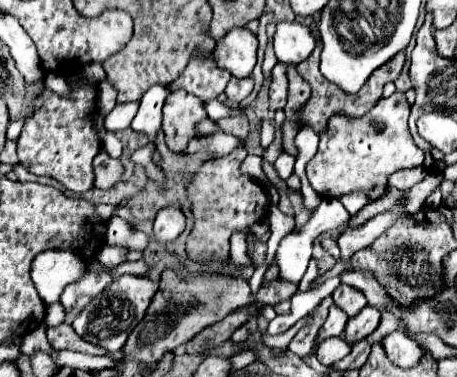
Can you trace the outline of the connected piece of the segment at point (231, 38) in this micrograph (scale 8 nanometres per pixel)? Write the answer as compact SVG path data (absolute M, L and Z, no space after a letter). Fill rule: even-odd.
M237 28L237 30L229 30L219 42L217 48L213 52L215 64L223 70L229 70L235 78L249 78L253 72L253 66L257 62L257 38L255 34L251 34L247 28Z

